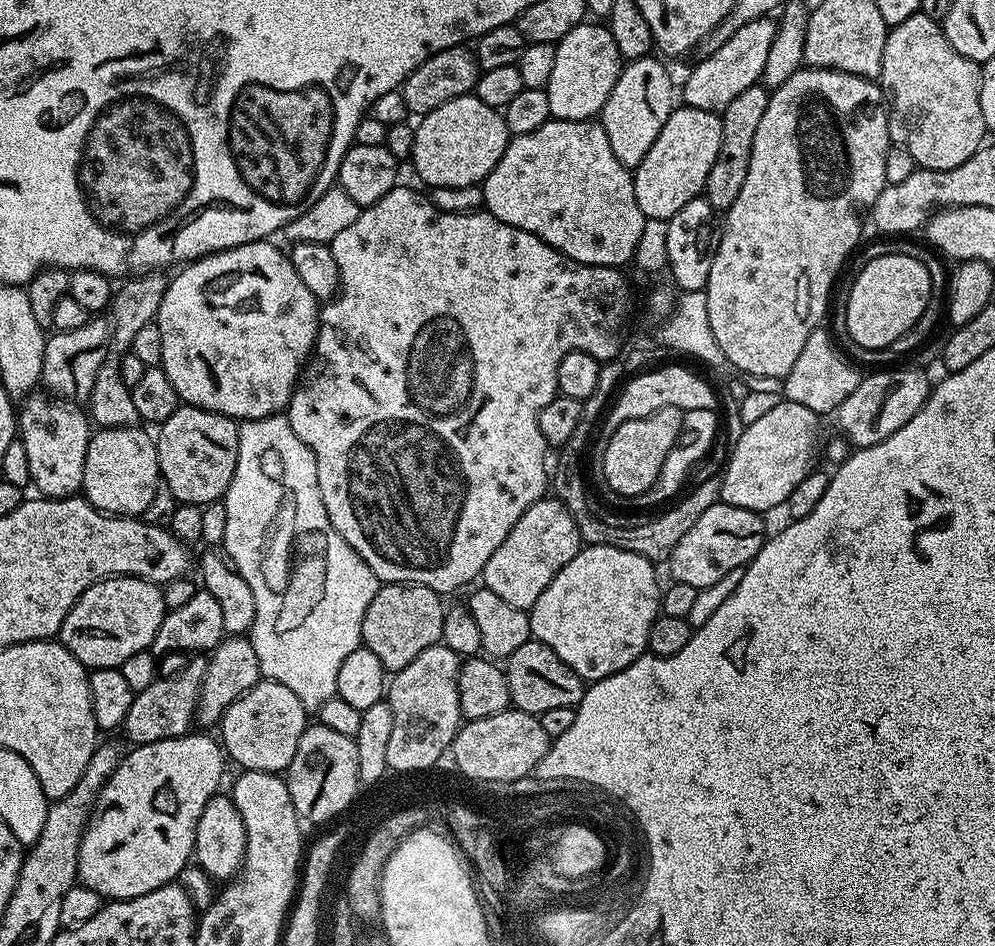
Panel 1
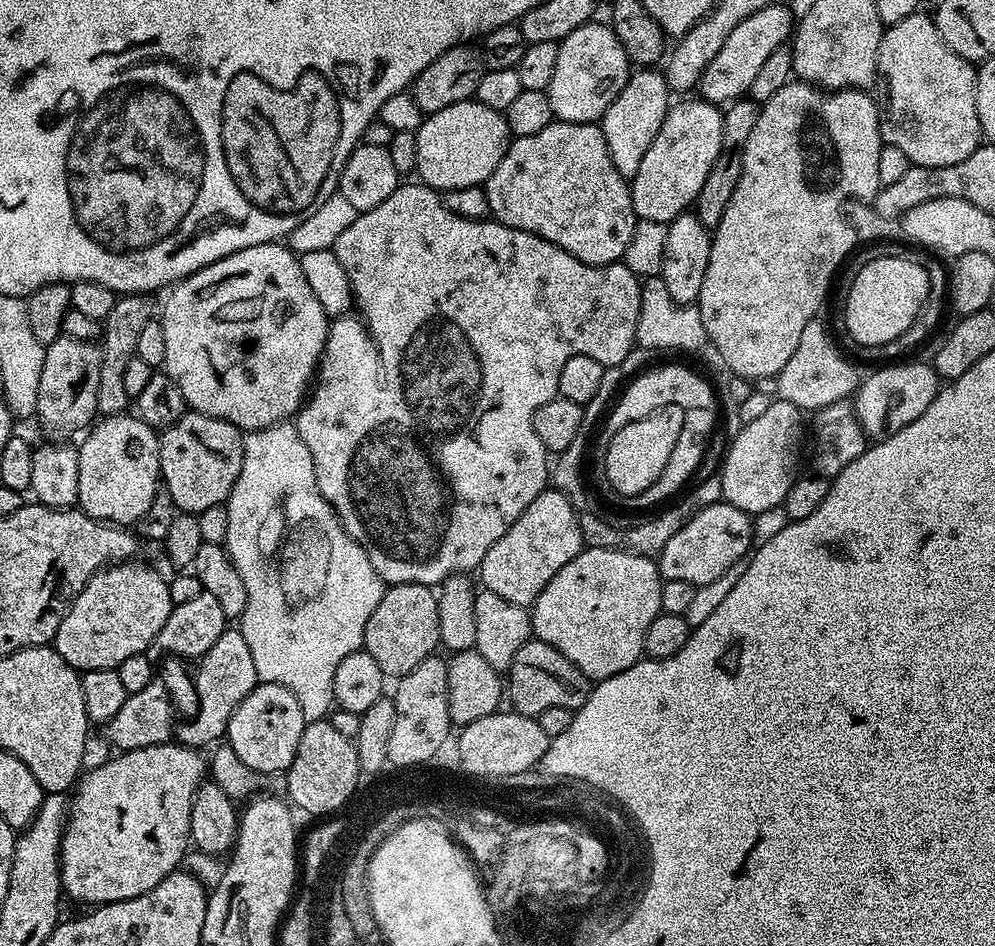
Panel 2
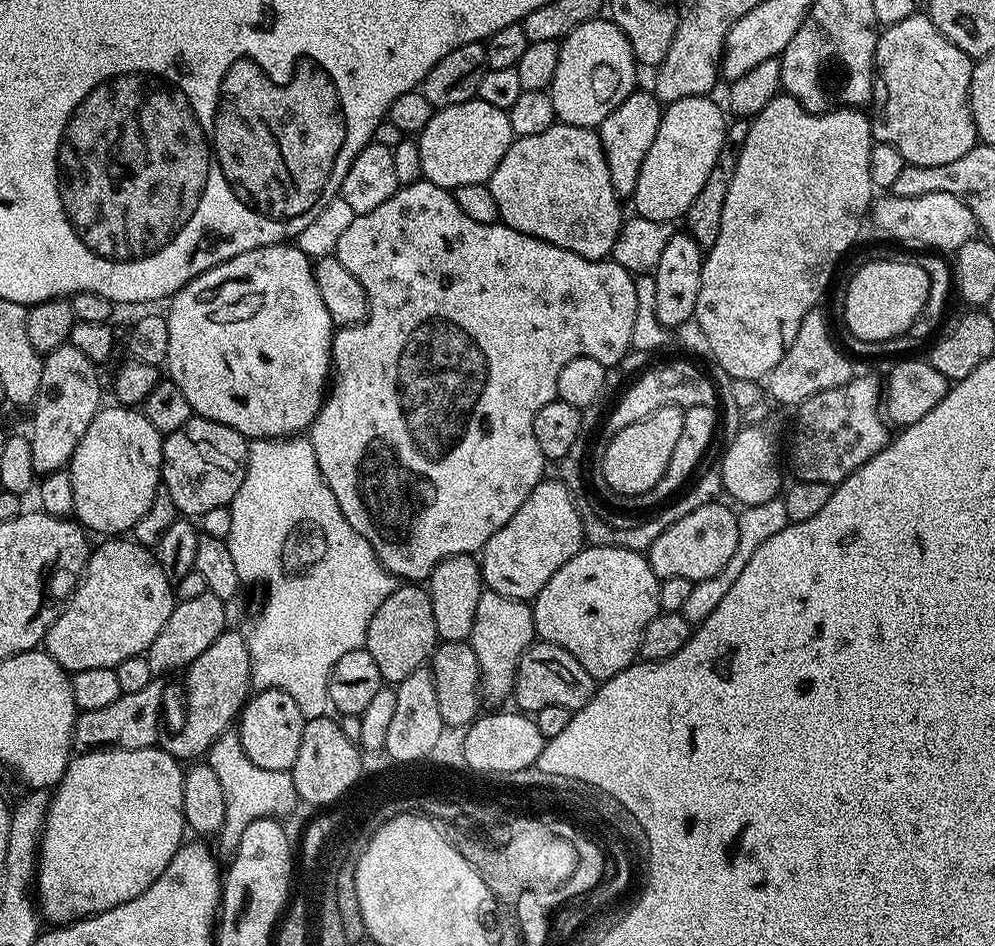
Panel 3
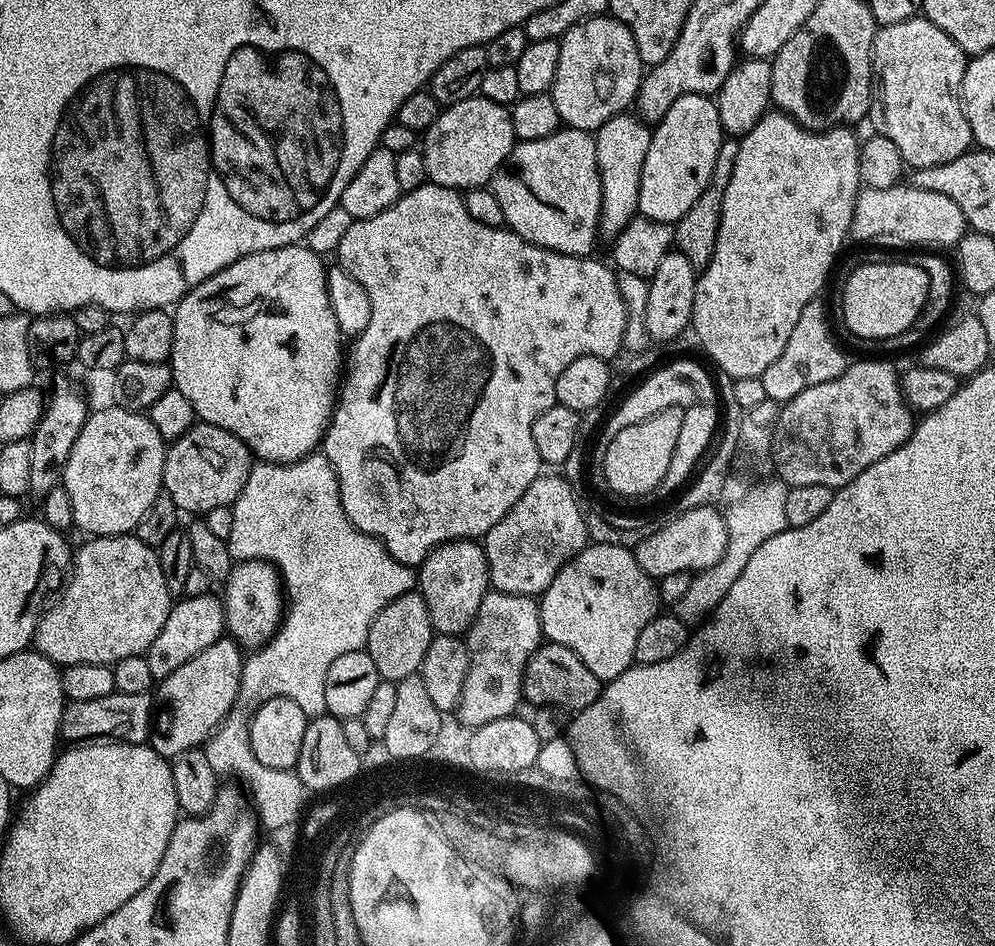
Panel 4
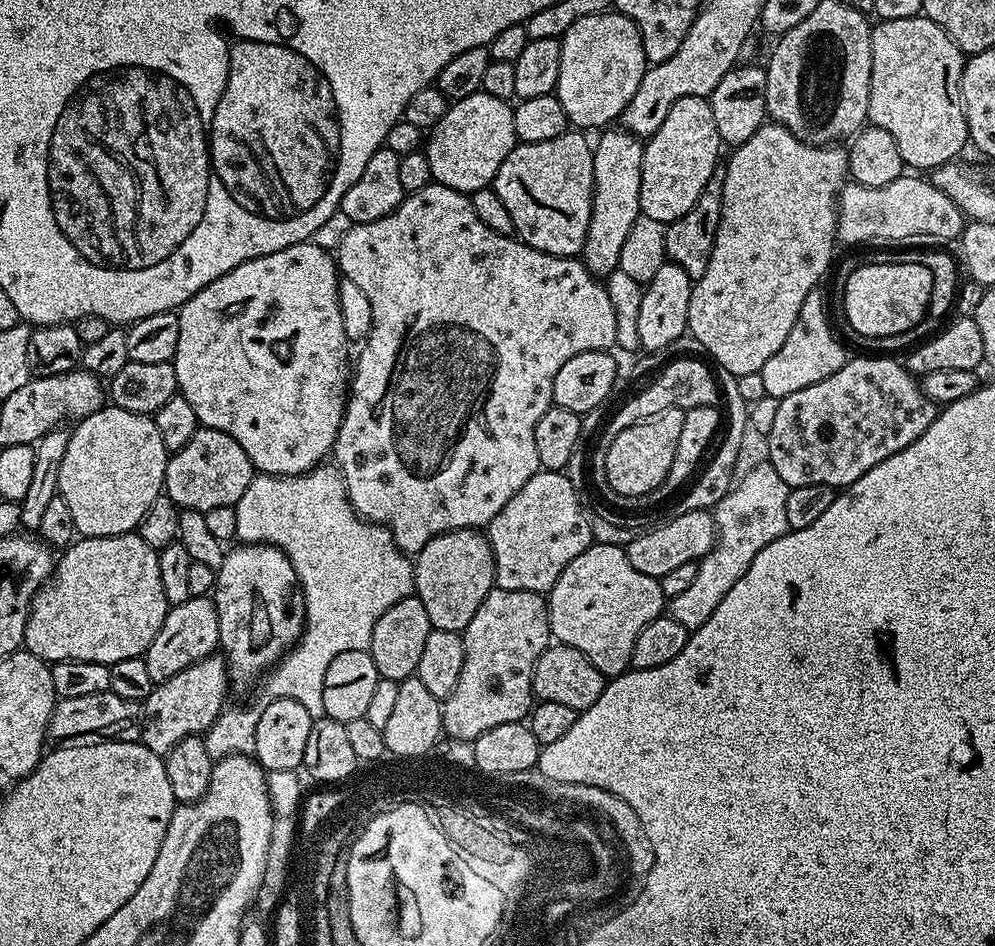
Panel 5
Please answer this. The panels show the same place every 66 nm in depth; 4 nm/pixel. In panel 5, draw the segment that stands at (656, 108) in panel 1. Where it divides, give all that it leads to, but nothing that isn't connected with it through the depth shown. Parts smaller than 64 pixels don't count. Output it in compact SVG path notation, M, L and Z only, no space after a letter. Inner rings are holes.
M609 126L594 140L594 190L592 191L592 213L590 230L586 230L586 242L582 259L585 266L597 278L607 278L619 269L622 245L630 234L630 226L642 213L640 191L642 190L642 158L645 141L623 126Z

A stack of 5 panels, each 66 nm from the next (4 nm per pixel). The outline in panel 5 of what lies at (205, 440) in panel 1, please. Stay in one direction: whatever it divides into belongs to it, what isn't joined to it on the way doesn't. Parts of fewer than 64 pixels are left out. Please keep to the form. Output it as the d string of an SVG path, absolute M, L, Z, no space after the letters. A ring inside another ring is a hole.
M201 426L196 429L194 438L182 446L182 450L169 455L164 492L177 508L206 513L217 506L235 506L242 494L246 494L246 486L250 486L253 475L254 469L250 458L246 458L246 450L242 450L242 446L238 446L230 434Z

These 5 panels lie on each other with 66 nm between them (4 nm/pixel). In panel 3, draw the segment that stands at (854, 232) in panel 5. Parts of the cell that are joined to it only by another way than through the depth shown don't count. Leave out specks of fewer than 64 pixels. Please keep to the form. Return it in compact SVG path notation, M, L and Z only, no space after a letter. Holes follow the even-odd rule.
M891 194L875 201L870 208L870 220L877 224L897 245L913 244L916 250L935 250L940 254L955 253L967 240L977 235L974 214L954 194L922 194L918 198L898 198Z

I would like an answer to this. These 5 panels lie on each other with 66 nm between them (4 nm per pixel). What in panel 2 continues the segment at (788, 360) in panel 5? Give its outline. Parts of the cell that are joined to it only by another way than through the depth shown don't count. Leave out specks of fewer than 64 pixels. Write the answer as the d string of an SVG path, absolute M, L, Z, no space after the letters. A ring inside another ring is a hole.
M811 320L806 330L802 330L802 338L798 338L798 347L794 349L794 354L790 354L790 362L786 362L786 366L782 366L780 373L774 377L775 395L808 414L816 414L834 402L851 397L862 379L862 372L840 353L831 334L824 329L822 320Z

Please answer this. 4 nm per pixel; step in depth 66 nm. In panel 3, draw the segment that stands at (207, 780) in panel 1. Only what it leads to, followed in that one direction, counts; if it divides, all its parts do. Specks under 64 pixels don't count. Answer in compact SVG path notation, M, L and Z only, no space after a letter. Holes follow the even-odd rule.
M163 747L151 748L102 748L99 750L84 750L73 755L66 766L66 774L62 774L60 783L56 785L48 801L48 813L44 819L44 832L40 835L40 851L36 866L35 895L38 897L38 911L45 921L52 926L63 926L72 923L73 920L82 920L85 916L97 916L100 912L110 910L114 906L122 906L122 902L130 902L130 898L138 898L142 890L149 888L170 866L170 858L185 843L186 825L184 811L182 810L182 786L184 785L184 768L181 761L172 757Z

